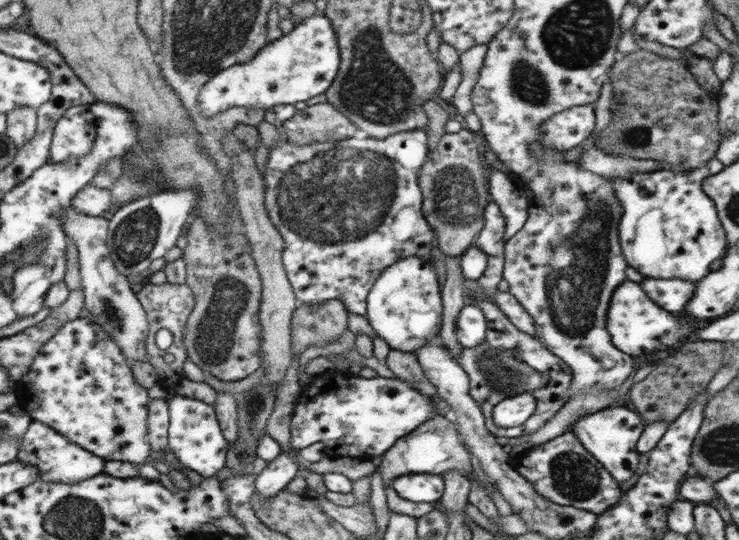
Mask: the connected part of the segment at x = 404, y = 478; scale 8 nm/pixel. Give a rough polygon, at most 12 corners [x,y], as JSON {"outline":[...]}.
{"outline":[[410,473],[394,478],[400,498],[436,503],[444,479],[432,473]]}

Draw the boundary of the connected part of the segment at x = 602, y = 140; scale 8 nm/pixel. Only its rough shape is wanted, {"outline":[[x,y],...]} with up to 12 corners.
{"outline":[[639,49],[610,72],[626,104],[609,155],[697,169],[720,147],[718,96]]}

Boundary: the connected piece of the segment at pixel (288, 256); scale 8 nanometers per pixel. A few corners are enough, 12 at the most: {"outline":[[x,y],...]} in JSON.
{"outline":[[426,129],[298,145],[265,208],[298,305],[365,316],[384,268],[433,264]]}

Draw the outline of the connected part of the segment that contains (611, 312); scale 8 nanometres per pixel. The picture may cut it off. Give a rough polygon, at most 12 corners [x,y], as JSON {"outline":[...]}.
{"outline":[[638,283],[608,305],[612,344],[633,358],[664,355],[705,325],[662,310]]}

